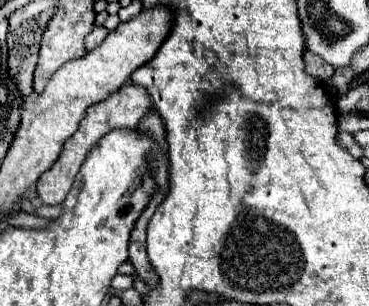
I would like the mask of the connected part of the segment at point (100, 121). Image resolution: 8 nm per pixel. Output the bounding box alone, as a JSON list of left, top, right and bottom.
[36,83,152,205]

